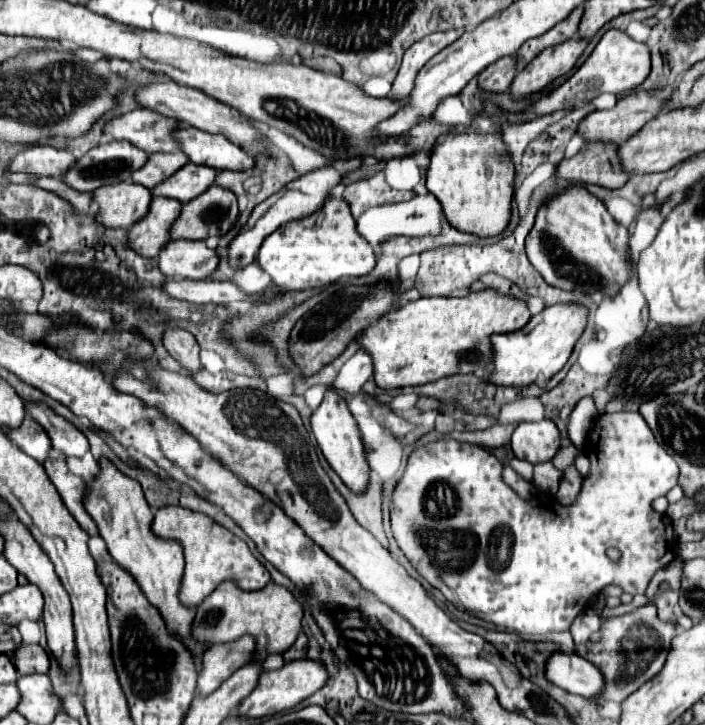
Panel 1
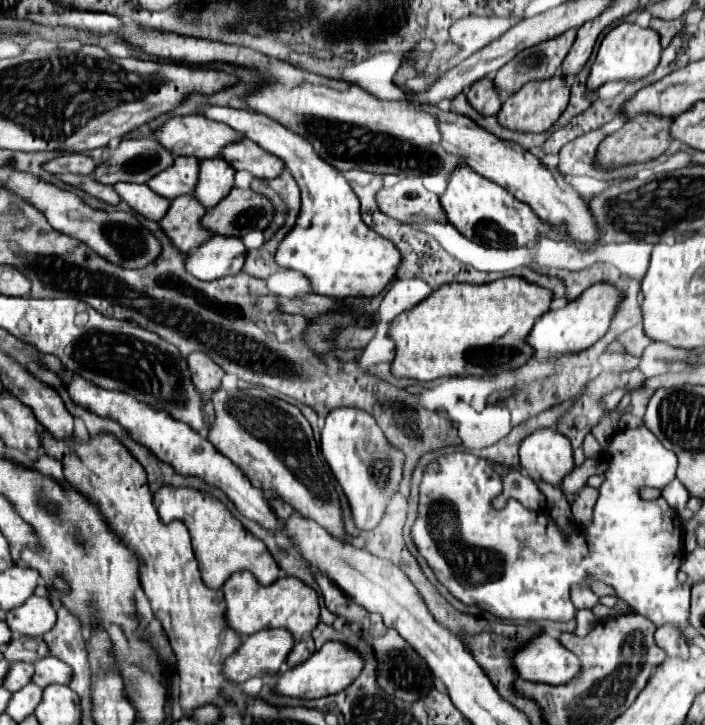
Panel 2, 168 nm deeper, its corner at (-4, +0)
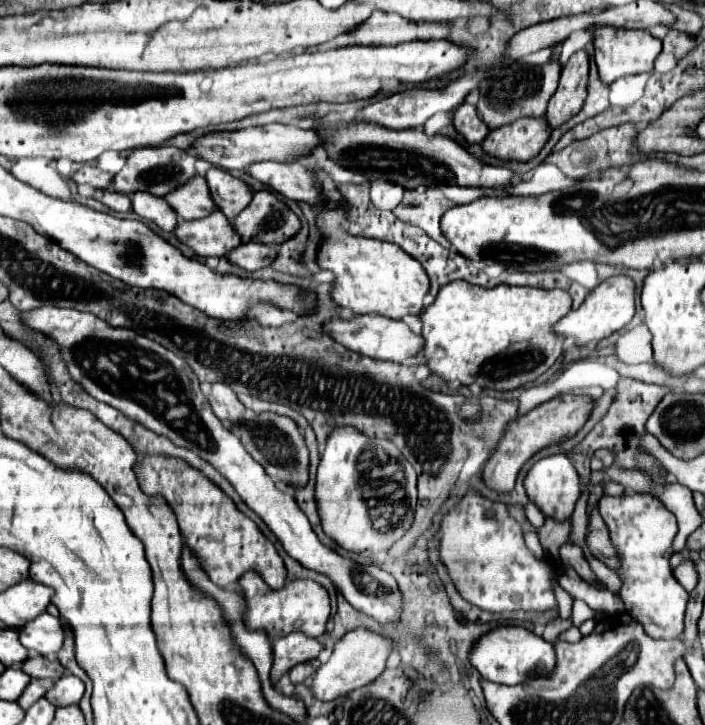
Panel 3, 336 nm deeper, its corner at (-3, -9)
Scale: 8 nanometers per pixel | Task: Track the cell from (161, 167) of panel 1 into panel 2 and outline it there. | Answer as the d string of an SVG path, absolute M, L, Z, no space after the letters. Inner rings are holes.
M178 157L172 167L158 173L148 181L158 195L166 199L176 199L182 195L192 195L198 177L198 159L196 157Z

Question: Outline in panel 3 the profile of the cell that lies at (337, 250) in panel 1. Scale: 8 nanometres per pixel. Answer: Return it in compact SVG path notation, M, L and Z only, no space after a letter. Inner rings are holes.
M311 156L299 158L299 164L307 166L315 174L315 186L319 186L319 202L311 208L315 212L315 224L325 234L325 240L315 262L321 270L335 274L335 282L331 286L333 302L351 308L355 314L379 314L395 320L401 320L405 314L421 314L423 298L429 292L429 278L423 266L395 244L343 232L341 226L347 222L347 212L351 208L347 198L323 168L311 166Z

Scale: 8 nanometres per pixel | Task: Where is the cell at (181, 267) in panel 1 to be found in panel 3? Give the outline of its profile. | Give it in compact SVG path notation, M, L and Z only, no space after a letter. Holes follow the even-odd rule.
M249 242L233 248L227 254L227 260L229 264L239 266L247 272L255 272L261 268L267 268L275 254L277 254L277 246L259 246L257 242Z

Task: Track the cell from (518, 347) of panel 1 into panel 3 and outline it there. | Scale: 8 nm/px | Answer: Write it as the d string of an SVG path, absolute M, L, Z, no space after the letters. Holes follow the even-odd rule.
M613 276L601 282L597 288L589 292L585 302L577 308L571 310L565 318L561 318L555 326L553 332L565 340L571 340L575 346L589 346L591 342L599 342L613 332L625 328L635 314L635 284L627 276Z

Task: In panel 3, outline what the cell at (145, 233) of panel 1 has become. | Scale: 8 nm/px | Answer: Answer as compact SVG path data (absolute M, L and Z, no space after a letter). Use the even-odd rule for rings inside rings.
M213 210L211 214L197 220L183 220L175 228L179 242L189 246L197 256L225 256L231 248L239 246L239 234L231 230L229 220L223 212Z

